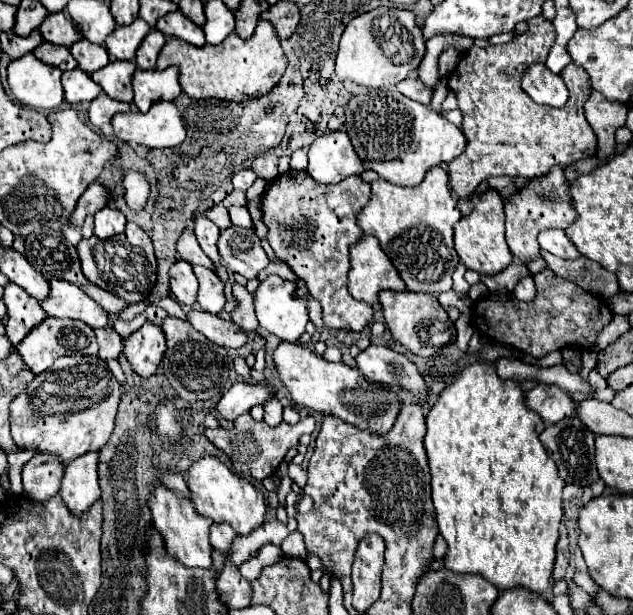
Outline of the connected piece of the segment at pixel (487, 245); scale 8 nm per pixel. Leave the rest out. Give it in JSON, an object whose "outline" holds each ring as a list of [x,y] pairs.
{"outline":[[[494,188],[484,192],[474,210],[454,224],[454,248],[464,266],[478,274],[498,274],[512,264],[512,252],[504,240],[504,200]]]}

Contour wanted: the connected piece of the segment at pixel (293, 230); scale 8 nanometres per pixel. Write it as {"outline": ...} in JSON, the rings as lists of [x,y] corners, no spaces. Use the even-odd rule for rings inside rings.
{"outline":[[[288,170],[272,180],[262,196],[262,220],[268,228],[268,242],[274,254],[286,262],[292,272],[306,282],[308,292],[322,304],[322,320],[326,328],[346,328],[362,332],[372,324],[372,306],[358,302],[346,288],[346,272],[350,268],[350,244],[358,242],[362,230],[354,224],[354,216],[370,198],[370,184],[360,176],[350,176],[334,186],[314,182],[308,172]]]}

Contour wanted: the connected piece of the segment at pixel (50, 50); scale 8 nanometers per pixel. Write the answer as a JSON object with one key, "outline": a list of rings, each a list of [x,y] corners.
{"outline":[[[50,42],[40,44],[32,54],[34,54],[38,60],[42,60],[44,64],[50,64],[50,66],[60,68],[62,72],[64,72],[64,70],[74,70],[74,68],[78,66],[68,48],[56,46],[56,44],[50,44]]]}

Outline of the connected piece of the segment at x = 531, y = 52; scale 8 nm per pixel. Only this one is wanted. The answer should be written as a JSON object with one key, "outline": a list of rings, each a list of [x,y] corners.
{"outline":[[[536,16],[534,20],[528,20],[528,24],[530,24],[530,30],[526,34],[520,34],[506,44],[490,44],[484,48],[472,46],[468,52],[462,54],[456,70],[448,78],[448,86],[456,94],[458,108],[462,110],[462,116],[464,116],[462,132],[468,140],[466,150],[458,158],[454,158],[448,166],[450,184],[458,198],[472,196],[476,186],[490,176],[510,176],[510,178],[520,176],[520,178],[530,180],[530,178],[546,174],[554,164],[568,166],[572,162],[590,158],[596,152],[596,134],[584,118],[584,102],[588,100],[592,86],[590,86],[590,78],[582,66],[570,64],[560,74],[570,90],[570,98],[562,108],[534,104],[534,100],[530,100],[526,96],[526,92],[520,88],[522,72],[530,64],[546,60],[554,40],[556,40],[556,30],[554,30],[552,22],[548,22],[544,16]]]}

